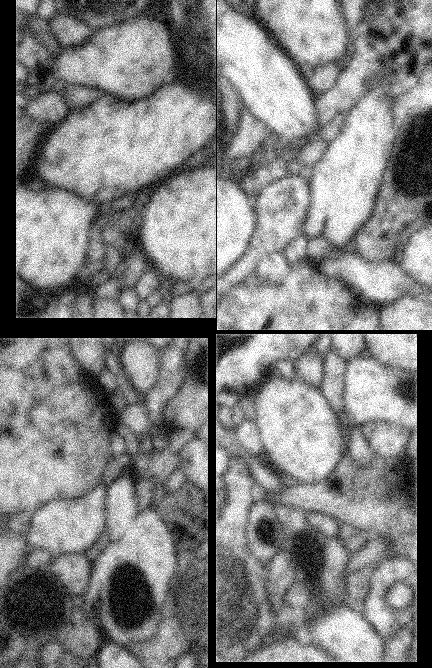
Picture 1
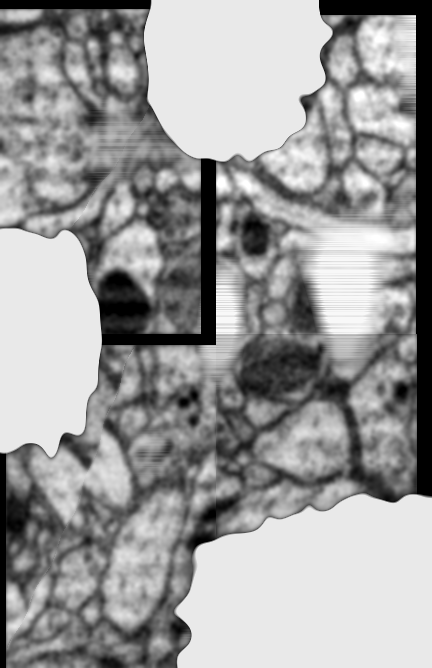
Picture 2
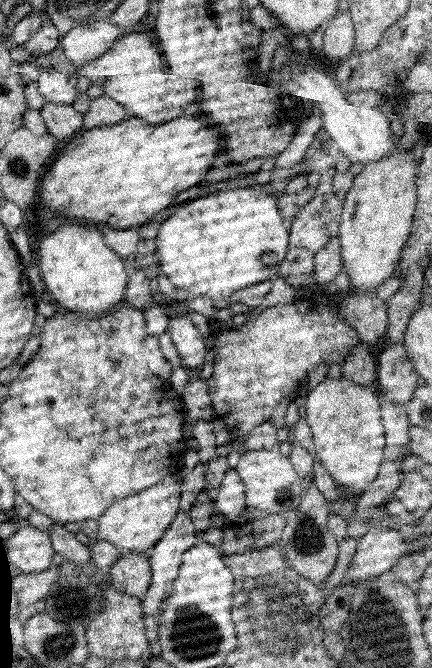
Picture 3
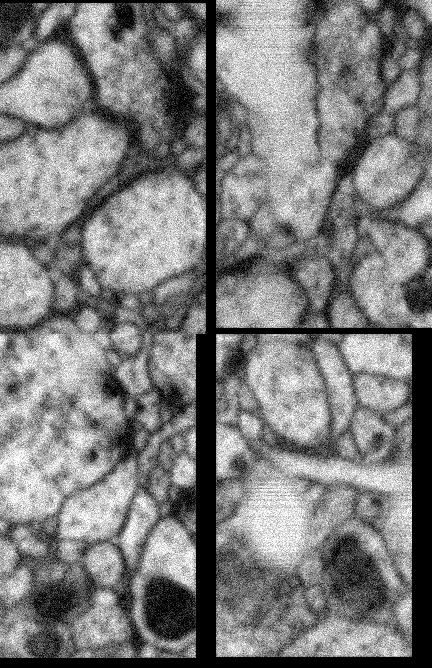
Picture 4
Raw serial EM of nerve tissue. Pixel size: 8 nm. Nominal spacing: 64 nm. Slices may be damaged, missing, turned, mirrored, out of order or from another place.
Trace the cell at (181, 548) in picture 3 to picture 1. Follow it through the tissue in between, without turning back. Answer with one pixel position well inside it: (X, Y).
(122, 506)

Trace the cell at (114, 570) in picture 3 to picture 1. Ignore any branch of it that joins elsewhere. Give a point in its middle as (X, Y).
(73, 571)

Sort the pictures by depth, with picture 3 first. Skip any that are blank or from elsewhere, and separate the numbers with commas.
3, 4, 2, 1

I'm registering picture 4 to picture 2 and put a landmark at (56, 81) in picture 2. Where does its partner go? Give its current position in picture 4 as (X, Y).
(64, 356)

